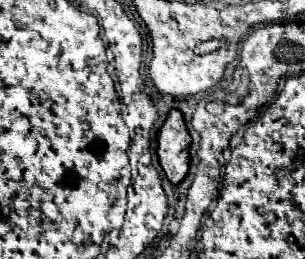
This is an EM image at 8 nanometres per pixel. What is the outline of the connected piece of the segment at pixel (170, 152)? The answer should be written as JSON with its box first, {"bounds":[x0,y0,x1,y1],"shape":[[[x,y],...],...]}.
{"bounds":[158,110,190,184],"shape":[[[172,110],[158,134],[158,158],[172,184],[182,182],[190,164],[190,132],[186,132],[184,118],[180,110]]]}

